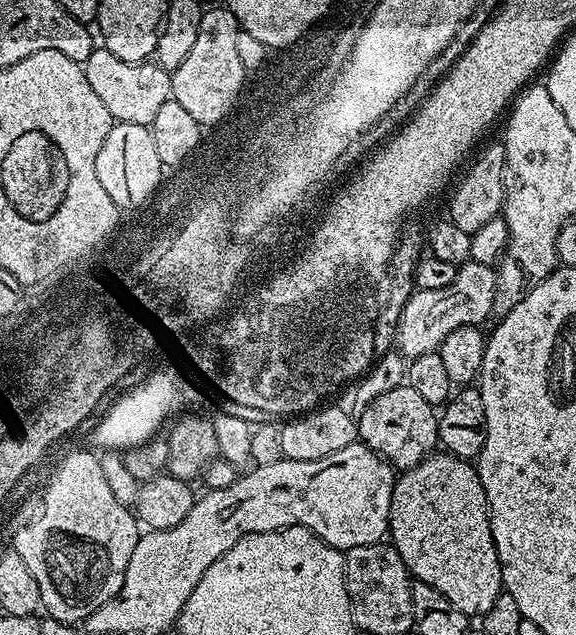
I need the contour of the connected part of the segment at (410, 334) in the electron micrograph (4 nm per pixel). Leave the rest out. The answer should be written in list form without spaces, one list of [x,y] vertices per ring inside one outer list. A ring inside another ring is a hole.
[[[469,260],[458,267],[455,280],[451,282],[451,286],[445,288],[444,292],[417,290],[412,293],[407,305],[407,314],[401,315],[398,320],[396,351],[406,358],[438,351],[447,334],[470,325],[480,325],[482,323],[480,320],[487,319],[493,310],[493,302],[497,302],[498,298],[496,271],[490,265]]]

